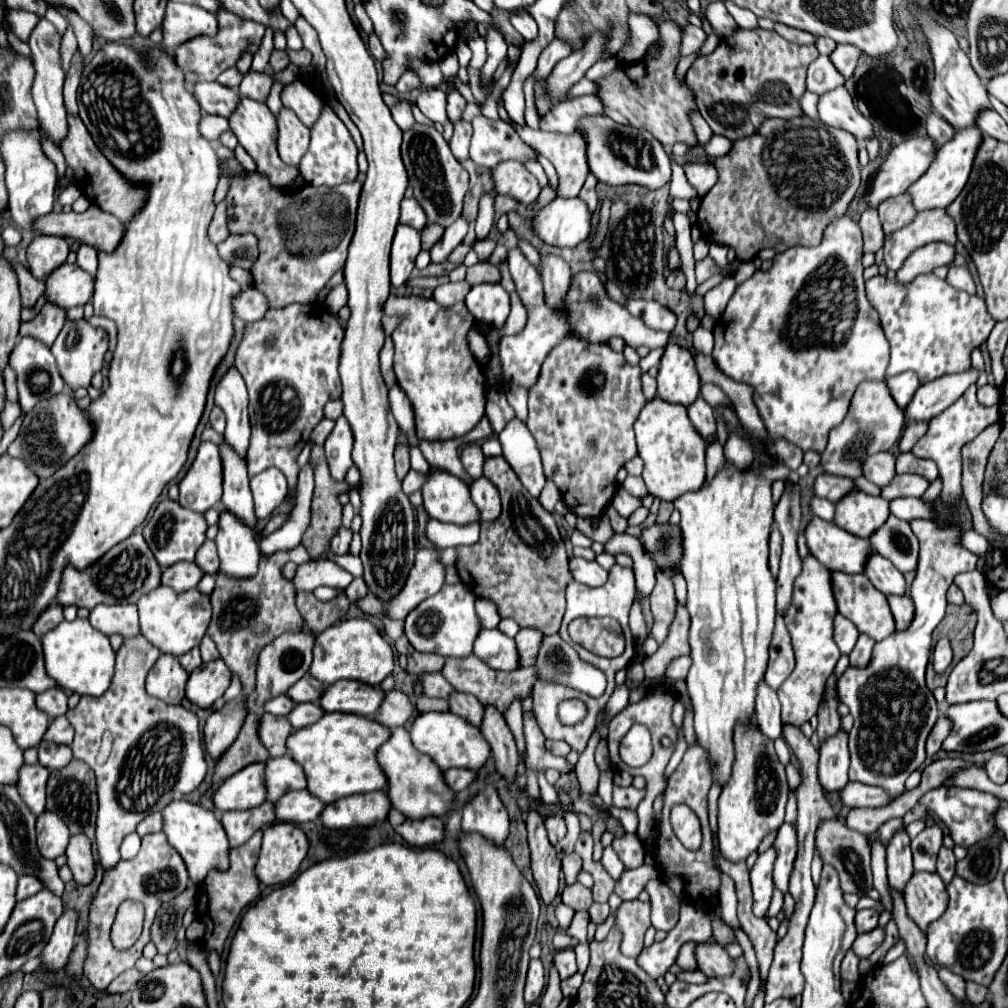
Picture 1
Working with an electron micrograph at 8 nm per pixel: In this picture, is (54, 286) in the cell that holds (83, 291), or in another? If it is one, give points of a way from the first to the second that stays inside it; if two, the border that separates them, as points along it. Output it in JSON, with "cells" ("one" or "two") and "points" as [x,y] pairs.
{"cells":"one","points":[[69,290]]}

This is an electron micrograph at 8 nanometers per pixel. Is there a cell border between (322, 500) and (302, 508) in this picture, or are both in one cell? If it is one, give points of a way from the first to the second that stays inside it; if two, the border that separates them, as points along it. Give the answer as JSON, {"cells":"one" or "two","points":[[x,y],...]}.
{"cells":"two","points":[[302,544],[303,536],[311,525],[312,516],[314,467],[310,463]]}

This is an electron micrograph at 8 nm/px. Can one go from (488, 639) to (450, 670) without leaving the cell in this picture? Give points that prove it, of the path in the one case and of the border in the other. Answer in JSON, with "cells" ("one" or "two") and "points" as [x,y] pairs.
{"cells":"two","points":[[472,655],[478,656],[479,660],[482,660],[485,664],[488,664],[491,668],[494,668],[495,670],[517,670]]}

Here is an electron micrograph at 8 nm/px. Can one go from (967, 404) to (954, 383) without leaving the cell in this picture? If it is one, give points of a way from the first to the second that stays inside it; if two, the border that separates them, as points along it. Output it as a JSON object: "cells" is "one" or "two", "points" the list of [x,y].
{"cells":"two","points":[[928,423],[935,419],[935,416],[950,408],[951,404],[954,404],[972,383],[976,383]]}

